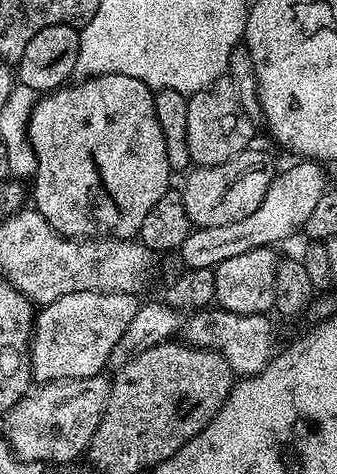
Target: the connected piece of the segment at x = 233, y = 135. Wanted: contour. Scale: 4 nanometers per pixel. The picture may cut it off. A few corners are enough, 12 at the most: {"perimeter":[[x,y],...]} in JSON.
{"perimeter":[[232,79],[188,96],[193,165],[232,160],[254,122]]}

